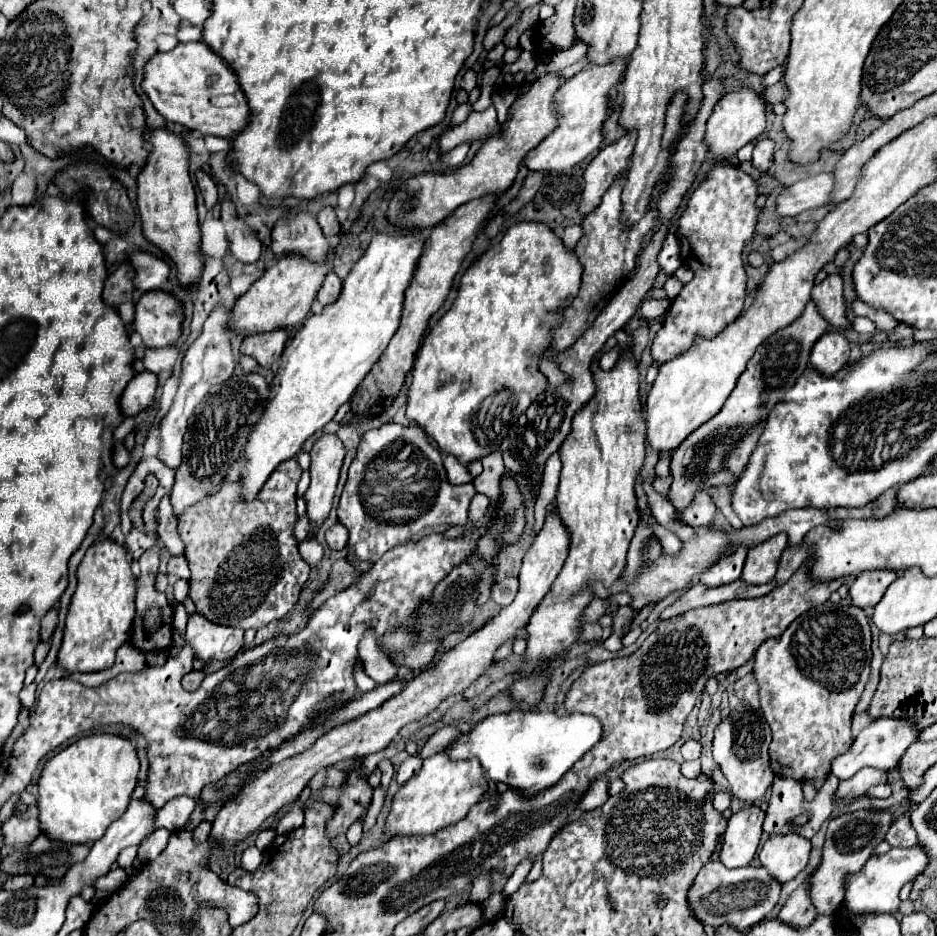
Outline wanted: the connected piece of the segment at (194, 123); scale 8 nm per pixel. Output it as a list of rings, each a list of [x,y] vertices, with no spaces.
[[[179,42],[169,52],[157,52],[145,64],[145,76],[143,76],[141,88],[153,102],[155,110],[167,122],[177,122],[177,124],[185,126],[187,130],[201,132],[203,136],[213,134],[213,136],[221,136],[221,138],[231,138],[237,132],[241,132],[241,128],[245,128],[245,124],[247,124],[245,120],[249,118],[249,106],[247,106],[245,94],[243,94],[237,78],[233,76],[231,68],[213,50],[209,50],[209,46],[205,46],[205,42]]]

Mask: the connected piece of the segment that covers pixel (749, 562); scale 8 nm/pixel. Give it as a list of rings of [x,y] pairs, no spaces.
[[[773,534],[773,538],[767,538],[765,542],[749,548],[741,578],[749,584],[771,582],[773,574],[777,572],[777,558],[781,558],[785,548],[787,534]]]

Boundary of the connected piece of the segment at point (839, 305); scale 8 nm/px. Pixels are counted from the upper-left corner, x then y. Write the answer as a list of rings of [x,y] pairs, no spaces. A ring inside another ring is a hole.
[[[829,274],[821,284],[817,284],[812,289],[811,298],[833,328],[839,330],[849,328],[847,304],[843,296],[843,280],[839,274]]]

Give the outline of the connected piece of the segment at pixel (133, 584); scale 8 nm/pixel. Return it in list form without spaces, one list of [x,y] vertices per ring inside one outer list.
[[[99,540],[85,552],[77,568],[79,584],[65,618],[63,644],[57,654],[57,666],[67,674],[99,672],[115,664],[115,652],[127,642],[135,618],[137,580],[129,564],[127,548],[113,540]]]

